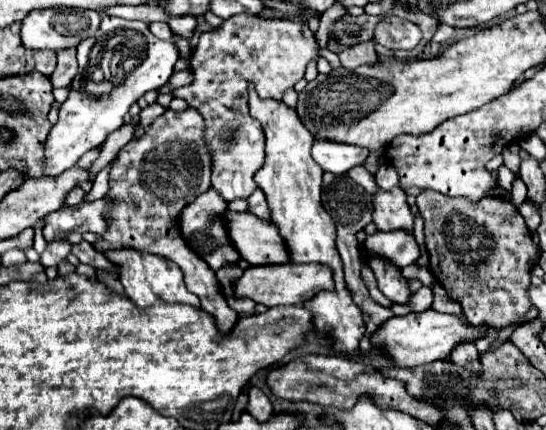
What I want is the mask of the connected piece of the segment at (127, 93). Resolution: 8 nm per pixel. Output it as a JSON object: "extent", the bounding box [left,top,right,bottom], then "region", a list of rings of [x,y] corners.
{"extent":[44,20,178,176],"region":[[[126,20],[126,70],[114,74],[120,82],[106,94],[94,94],[96,90],[70,90],[68,100],[60,106],[60,118],[50,130],[44,146],[46,176],[60,176],[66,168],[72,168],[82,154],[100,146],[110,132],[120,128],[124,124],[124,114],[140,96],[168,82],[176,64],[176,54],[178,48],[174,48],[174,36],[170,40],[160,40],[148,30],[146,22]]]}

